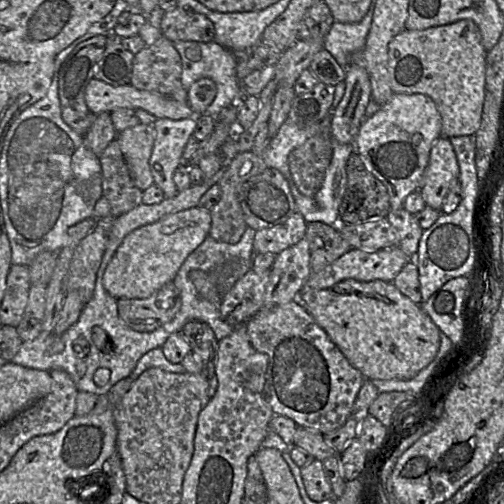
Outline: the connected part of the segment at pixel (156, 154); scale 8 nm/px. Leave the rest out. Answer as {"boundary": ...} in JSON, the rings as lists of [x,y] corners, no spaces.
{"boundary":[[[195,116],[182,120],[158,118],[153,123],[156,136],[150,168],[154,184],[162,189],[166,198],[173,198],[179,192],[173,175],[184,163],[183,153],[193,138],[196,124]]]}

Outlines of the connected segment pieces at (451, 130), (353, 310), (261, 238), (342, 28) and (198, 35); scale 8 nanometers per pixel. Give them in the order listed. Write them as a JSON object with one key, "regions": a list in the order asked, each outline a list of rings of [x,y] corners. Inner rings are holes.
{"regions":[[[[469,19],[424,30],[405,29],[388,46],[390,87],[393,93],[430,97],[441,115],[441,136],[474,135],[485,100],[486,53],[479,28]]],[[[346,279],[315,293],[299,293],[295,301],[305,307],[366,380],[411,379],[437,356],[439,328],[392,282]]],[[[295,213],[283,224],[256,230],[253,241],[255,253],[279,254],[305,239],[307,224],[300,213]]],[[[373,4],[357,23],[334,22],[323,42],[323,49],[329,51],[337,62],[346,68],[351,64],[352,54],[362,50],[366,43],[373,16]]],[[[177,7],[164,11],[160,20],[164,38],[172,41],[215,42],[214,24],[206,16]]]]}

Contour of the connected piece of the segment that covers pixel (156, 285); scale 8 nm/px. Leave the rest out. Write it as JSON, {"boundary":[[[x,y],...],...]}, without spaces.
{"boundary":[[[196,206],[135,229],[113,254],[101,277],[102,287],[117,300],[149,297],[173,282],[186,258],[209,236],[210,228],[210,210]]]}

